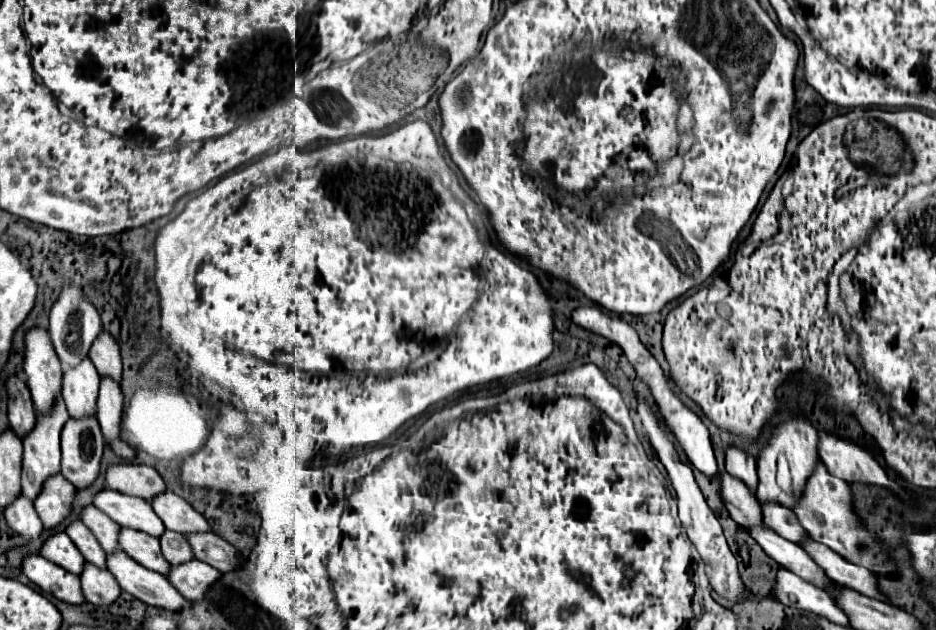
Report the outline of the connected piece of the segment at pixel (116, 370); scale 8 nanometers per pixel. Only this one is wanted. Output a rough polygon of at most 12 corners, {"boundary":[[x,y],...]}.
{"boundary":[[107,330],[89,358],[101,376],[121,380],[119,344]]}

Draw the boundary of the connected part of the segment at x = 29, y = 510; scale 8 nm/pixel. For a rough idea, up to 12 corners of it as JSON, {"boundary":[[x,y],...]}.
{"boundary":[[19,494],[5,508],[11,530],[25,540],[39,536],[43,524],[35,506]]}

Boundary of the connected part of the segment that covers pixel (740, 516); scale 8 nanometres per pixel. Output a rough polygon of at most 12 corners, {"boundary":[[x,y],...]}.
{"boundary":[[719,472],[721,500],[741,526],[763,524],[761,506],[743,482]]}

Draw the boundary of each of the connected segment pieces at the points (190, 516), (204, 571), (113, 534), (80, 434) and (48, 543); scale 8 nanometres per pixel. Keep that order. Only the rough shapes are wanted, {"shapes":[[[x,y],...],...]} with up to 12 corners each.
{"shapes":[[[171,490],[157,494],[151,508],[167,530],[209,530],[207,520]],[[201,560],[171,566],[167,580],[187,600],[201,600],[219,570]],[[95,506],[79,520],[95,534],[105,552],[119,550],[119,524]],[[95,416],[61,430],[61,474],[89,486],[99,474],[103,434]],[[65,532],[51,534],[39,554],[71,574],[85,558]]]}

